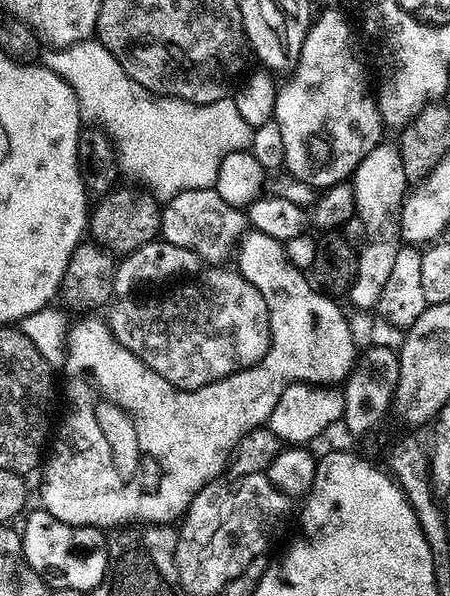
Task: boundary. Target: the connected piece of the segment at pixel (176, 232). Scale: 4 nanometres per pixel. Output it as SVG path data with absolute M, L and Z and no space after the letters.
M214 188L179 192L162 205L159 218L162 239L168 240L173 246L185 246L185 250L197 254L203 262L226 261L223 259L230 252L232 255L233 249L240 243L248 228L246 215L236 205L225 202L225 198L221 198L221 194Z

